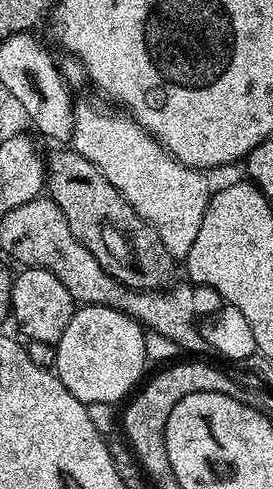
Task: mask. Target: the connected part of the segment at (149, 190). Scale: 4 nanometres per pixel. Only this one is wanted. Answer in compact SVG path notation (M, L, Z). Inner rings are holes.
M79 103L75 107L74 129L69 143L74 151L88 158L88 162L92 162L92 166L96 166L100 174L104 174L104 178L108 178L108 182L112 182L112 186L120 190L128 206L132 206L132 210L136 210L136 214L140 214L140 218L144 218L144 222L148 222L152 230L160 234L160 242L164 242L168 254L172 254L175 261L185 261L188 250L192 250L192 242L196 242L196 233L200 231L200 222L204 222L204 210L212 195L212 187L210 188L209 182L206 181L207 173L184 166L129 116L121 111L111 110L101 103L98 104Z

